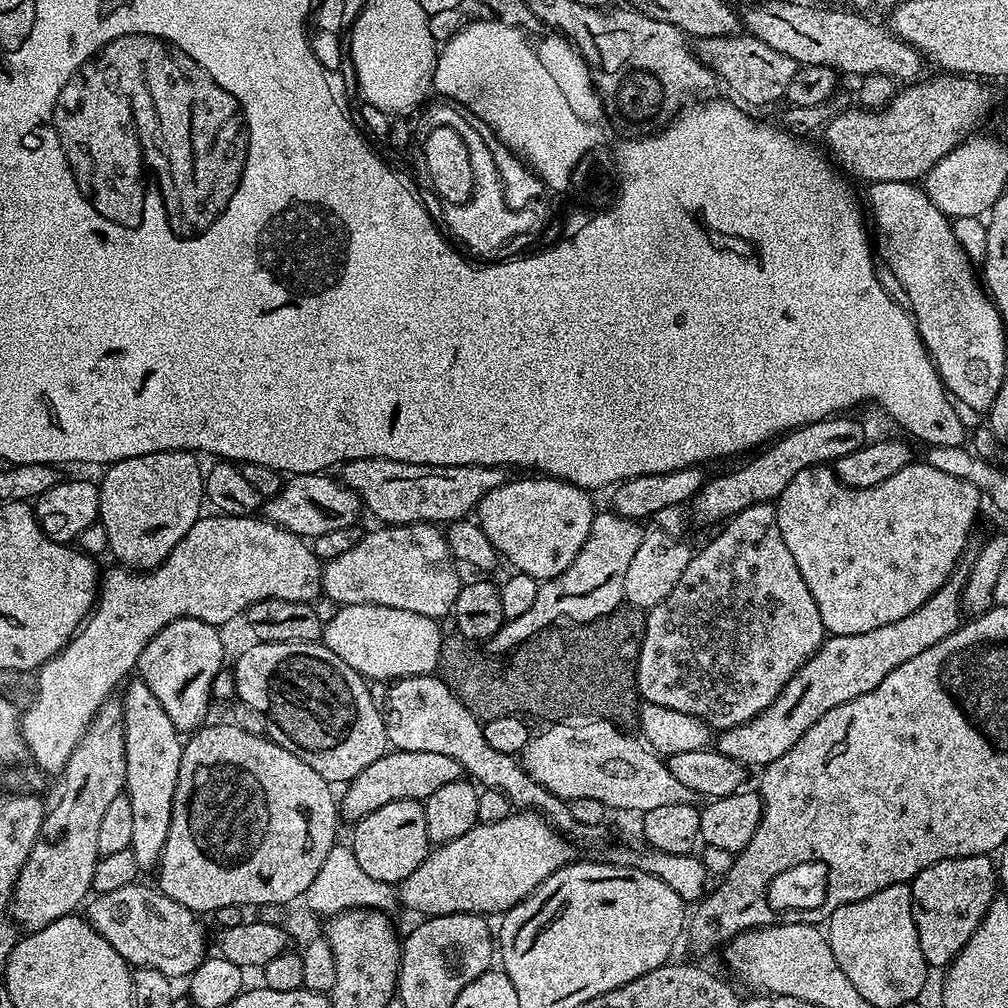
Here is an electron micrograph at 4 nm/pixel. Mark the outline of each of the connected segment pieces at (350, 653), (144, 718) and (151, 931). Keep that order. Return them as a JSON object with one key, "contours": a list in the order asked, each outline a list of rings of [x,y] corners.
{"contours":[[[[345,604],[338,608],[334,618],[323,625],[322,643],[334,654],[338,654],[346,666],[372,682],[397,680],[403,676],[427,676],[435,673],[440,663],[440,626],[437,621],[410,610],[396,610],[377,604]]],[[[129,679],[123,692],[124,737],[126,738],[124,786],[132,815],[130,847],[136,859],[137,869],[155,869],[159,865],[160,855],[170,834],[174,790],[178,786],[178,766],[182,758],[182,736],[176,731],[174,722],[166,718],[166,710],[162,710],[162,706],[154,698],[154,694],[150,694],[143,680]]],[[[137,882],[130,886],[122,886],[122,890],[110,890],[110,894],[99,894],[95,898],[89,899],[86,904],[86,919],[91,924],[94,931],[102,934],[114,950],[133,969],[149,968],[158,970],[158,974],[166,974],[168,979],[176,982],[178,978],[187,978],[192,975],[194,970],[209,955],[208,932],[204,929],[204,924],[197,913],[192,912],[186,906],[174,902],[165,892],[160,891],[159,887],[152,886],[147,888],[143,882]]]]}

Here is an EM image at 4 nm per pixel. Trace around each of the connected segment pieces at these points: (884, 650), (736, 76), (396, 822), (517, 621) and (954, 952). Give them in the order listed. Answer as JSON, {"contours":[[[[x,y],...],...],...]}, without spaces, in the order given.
{"contours":[[[[969,538],[962,559],[948,576],[947,582],[918,610],[911,611],[897,622],[887,623],[886,626],[863,634],[829,635],[762,714],[755,716],[750,722],[739,724],[738,727],[721,731],[716,740],[717,751],[747,767],[765,768],[770,762],[786,754],[823,714],[874,690],[891,670],[897,669],[903,662],[910,661],[915,655],[922,654],[923,650],[928,650],[942,638],[956,632],[962,623],[964,586],[972,563],[982,547],[981,539],[977,538]]],[[[747,34],[699,37],[695,41],[694,51],[703,64],[707,64],[719,79],[721,76],[741,96],[739,99],[745,105],[772,104],[776,99],[780,100],[798,69],[796,61],[789,56]]],[[[418,800],[386,802],[386,806],[378,806],[378,810],[355,821],[353,828],[356,829],[352,832],[350,847],[354,858],[362,866],[363,873],[370,874],[378,882],[398,886],[422,866],[430,851],[424,805]]],[[[597,511],[592,517],[590,534],[582,550],[578,550],[578,558],[574,558],[574,562],[570,562],[562,574],[540,584],[534,606],[530,606],[530,610],[526,610],[526,614],[519,618],[505,620],[504,625],[487,641],[487,651],[492,654],[511,654],[519,644],[525,644],[539,632],[553,627],[557,622],[567,621],[564,620],[567,616],[572,624],[589,624],[592,620],[613,615],[617,611],[615,608],[625,603],[623,583],[626,570],[645,535],[640,528],[637,521],[627,520],[617,512]]],[[[991,855],[939,860],[918,873],[910,887],[918,946],[922,946],[922,954],[929,966],[944,970],[964,949],[966,942],[970,942],[992,901],[997,899],[998,868]]]]}

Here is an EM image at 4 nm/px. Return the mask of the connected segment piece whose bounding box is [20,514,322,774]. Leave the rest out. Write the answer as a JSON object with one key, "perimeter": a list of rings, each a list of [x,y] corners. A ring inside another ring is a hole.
{"perimeter":[[[201,515],[194,526],[190,526],[186,538],[182,538],[182,542],[170,550],[168,557],[157,568],[143,572],[115,566],[105,576],[103,573],[98,584],[96,603],[80,631],[57,656],[50,657],[36,672],[36,697],[32,699],[31,706],[23,709],[20,733],[24,736],[31,759],[41,773],[63,773],[70,754],[74,754],[94,714],[98,714],[100,707],[115,693],[112,691],[116,687],[119,689],[129,679],[128,671],[131,668],[133,671],[139,665],[142,650],[154,638],[154,634],[170,626],[170,622],[194,618],[219,626],[243,614],[254,602],[282,598],[307,604],[321,595],[322,562],[301,537],[256,516],[211,515]]]}

